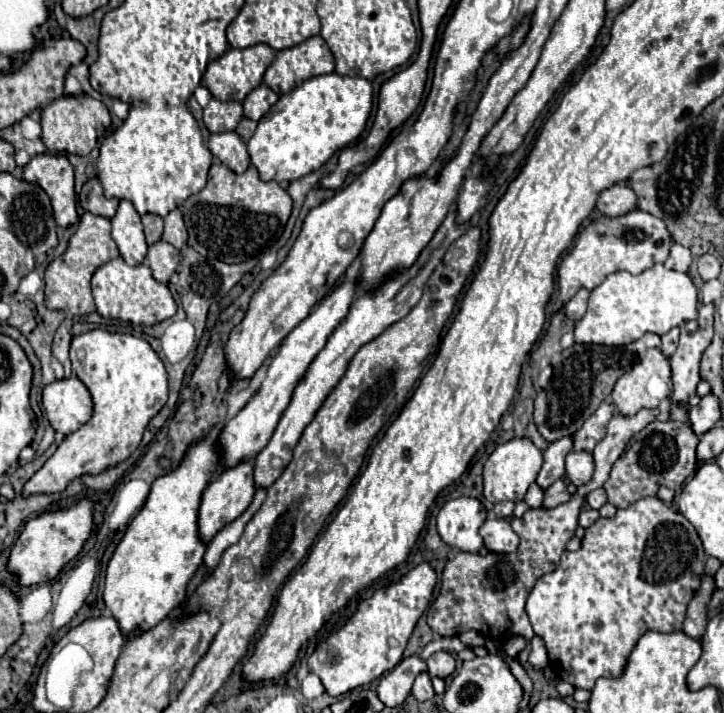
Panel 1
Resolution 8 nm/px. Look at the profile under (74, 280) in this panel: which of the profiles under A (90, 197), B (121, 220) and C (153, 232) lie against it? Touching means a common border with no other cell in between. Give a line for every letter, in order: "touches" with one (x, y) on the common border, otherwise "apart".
A: touches (97, 214)
B: touches (113, 238)
C: apart

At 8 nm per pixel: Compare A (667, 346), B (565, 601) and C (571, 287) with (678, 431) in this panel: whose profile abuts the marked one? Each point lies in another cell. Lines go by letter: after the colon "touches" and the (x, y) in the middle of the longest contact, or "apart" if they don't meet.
A: apart
B: touches (636, 501)
C: apart

